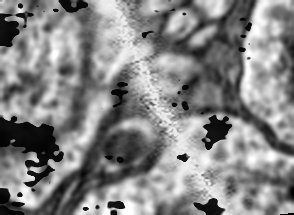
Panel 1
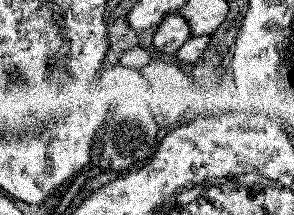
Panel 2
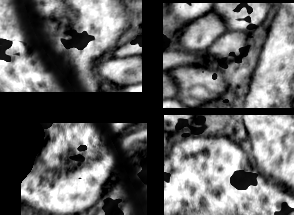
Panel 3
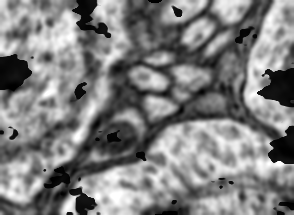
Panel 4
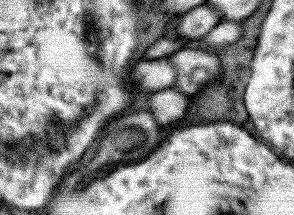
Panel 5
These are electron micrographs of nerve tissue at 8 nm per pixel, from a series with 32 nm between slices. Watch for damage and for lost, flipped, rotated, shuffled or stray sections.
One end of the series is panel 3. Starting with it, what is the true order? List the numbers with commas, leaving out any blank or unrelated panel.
3, 5, 4, 1, 2

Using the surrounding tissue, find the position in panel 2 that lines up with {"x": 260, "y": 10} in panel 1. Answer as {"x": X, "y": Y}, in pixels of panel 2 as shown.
{"x": 252, "y": 23}

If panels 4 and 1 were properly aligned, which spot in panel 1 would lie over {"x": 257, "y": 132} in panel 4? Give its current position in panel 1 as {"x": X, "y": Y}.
{"x": 249, "y": 126}

